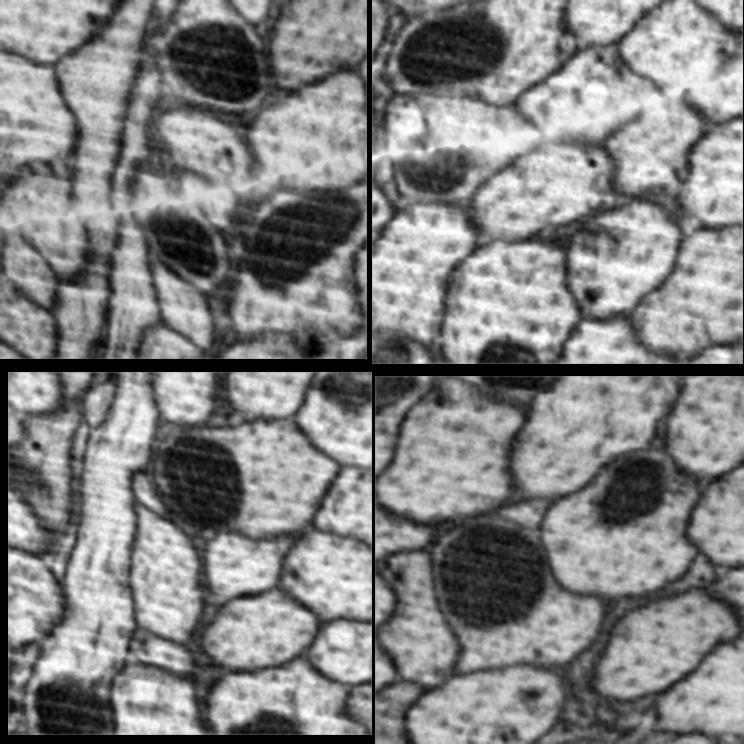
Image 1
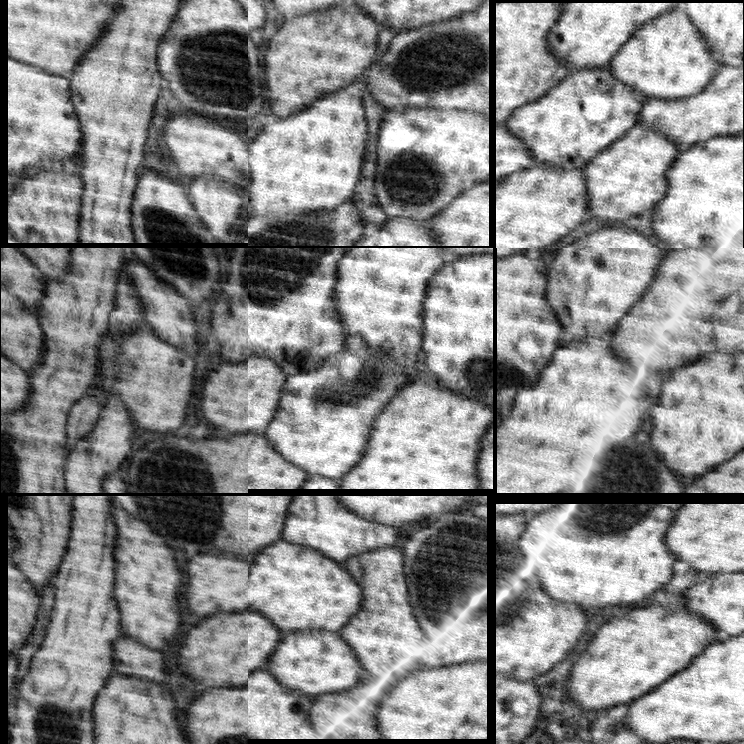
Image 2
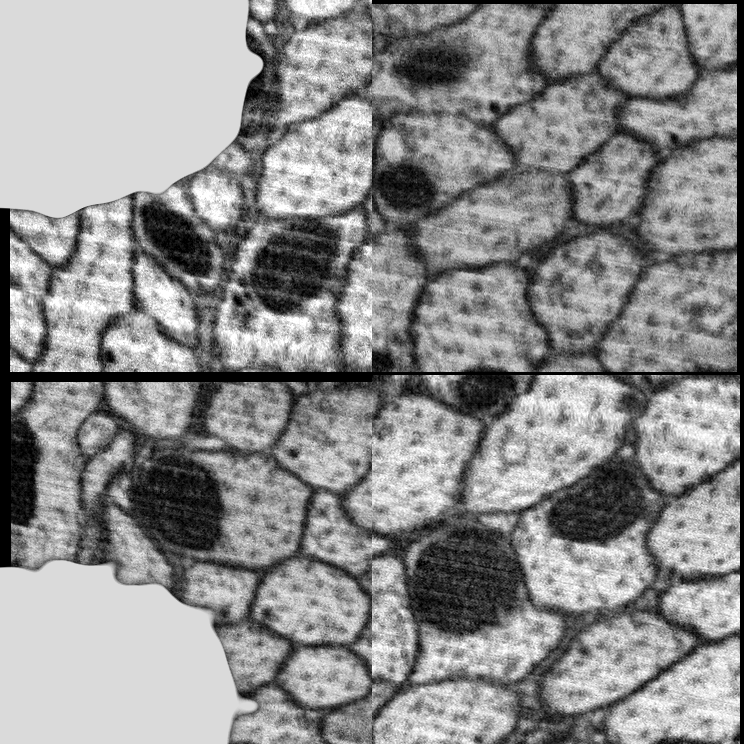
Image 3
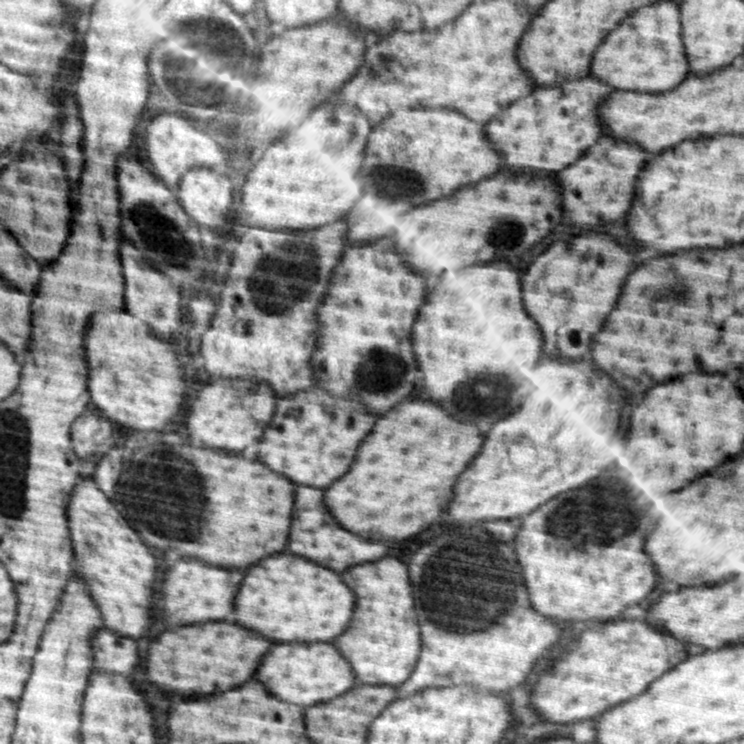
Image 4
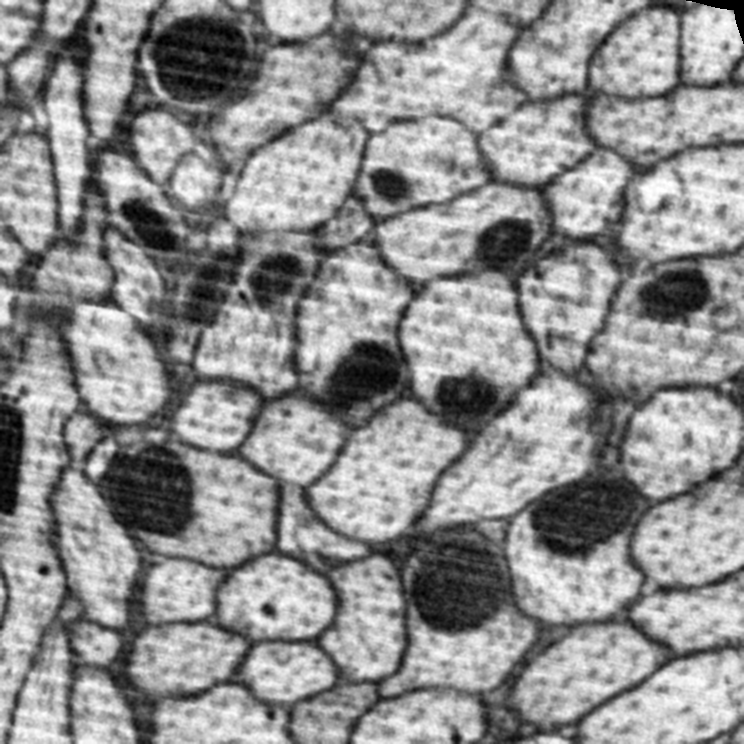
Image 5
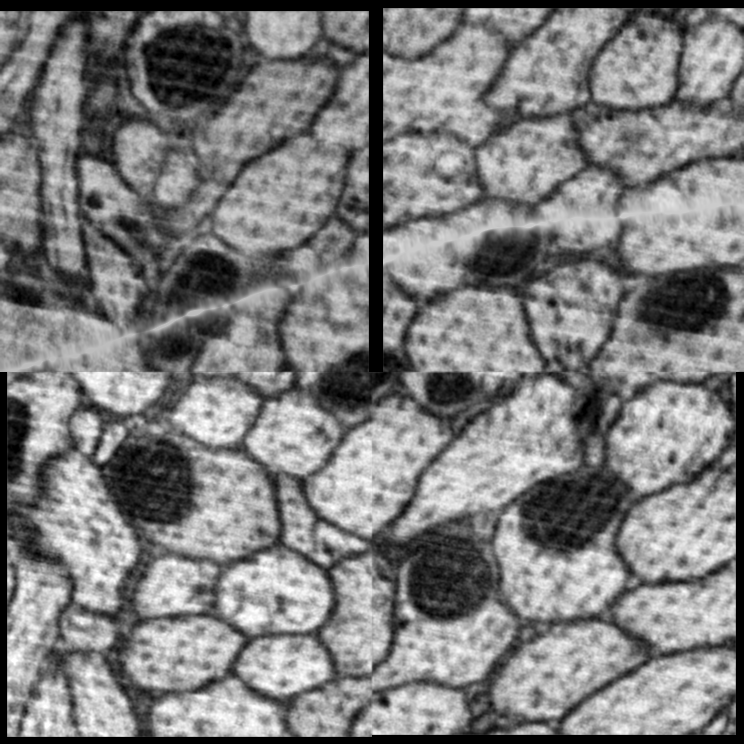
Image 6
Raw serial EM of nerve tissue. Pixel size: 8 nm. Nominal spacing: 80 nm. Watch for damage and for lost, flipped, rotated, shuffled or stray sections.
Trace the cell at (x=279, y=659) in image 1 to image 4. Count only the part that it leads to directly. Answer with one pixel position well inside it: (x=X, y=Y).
(x=211, y=658)

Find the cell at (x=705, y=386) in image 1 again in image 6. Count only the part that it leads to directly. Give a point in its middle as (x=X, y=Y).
(x=668, y=437)

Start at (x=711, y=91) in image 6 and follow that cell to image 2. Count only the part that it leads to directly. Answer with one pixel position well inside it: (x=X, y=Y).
(x=727, y=13)

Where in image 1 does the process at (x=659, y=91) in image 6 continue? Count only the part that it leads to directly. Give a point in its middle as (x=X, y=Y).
(x=678, y=43)

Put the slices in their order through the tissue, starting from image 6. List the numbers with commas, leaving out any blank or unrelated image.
6, 5, 4, 3, 2, 1

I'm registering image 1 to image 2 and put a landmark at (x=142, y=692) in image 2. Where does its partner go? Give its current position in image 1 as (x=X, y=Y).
(x=151, y=678)

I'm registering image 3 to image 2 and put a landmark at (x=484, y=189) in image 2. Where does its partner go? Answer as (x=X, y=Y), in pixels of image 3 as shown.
(x=487, y=191)

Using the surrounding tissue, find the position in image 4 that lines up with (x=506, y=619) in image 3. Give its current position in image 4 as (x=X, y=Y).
(x=515, y=620)

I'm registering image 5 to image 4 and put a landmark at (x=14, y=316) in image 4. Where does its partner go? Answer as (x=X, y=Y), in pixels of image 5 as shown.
(x=10, y=312)

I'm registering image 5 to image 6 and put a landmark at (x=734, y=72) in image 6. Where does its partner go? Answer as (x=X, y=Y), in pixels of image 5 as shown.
(x=728, y=63)

